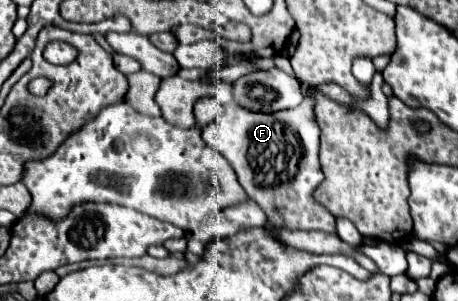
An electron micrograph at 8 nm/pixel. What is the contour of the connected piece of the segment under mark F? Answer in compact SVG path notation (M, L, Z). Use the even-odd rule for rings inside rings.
M176 75L160 83L156 103L164 111L164 119L168 123L188 129L196 123L192 113L196 99L206 95L216 97L222 103L224 113L202 129L202 139L228 159L246 195L262 207L268 221L290 231L336 233L336 219L332 215L324 215L322 207L312 199L314 189L324 181L319 161L320 129L314 117L314 99L304 97L298 107L278 113L254 113L234 101L232 83L220 79L210 83L206 79L186 81Z

